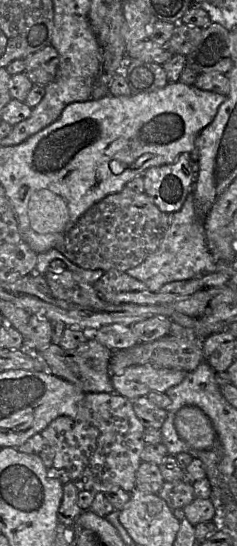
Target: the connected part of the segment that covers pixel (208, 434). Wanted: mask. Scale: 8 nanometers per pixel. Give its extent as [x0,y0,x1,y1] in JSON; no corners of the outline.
[175,406,217,449]

